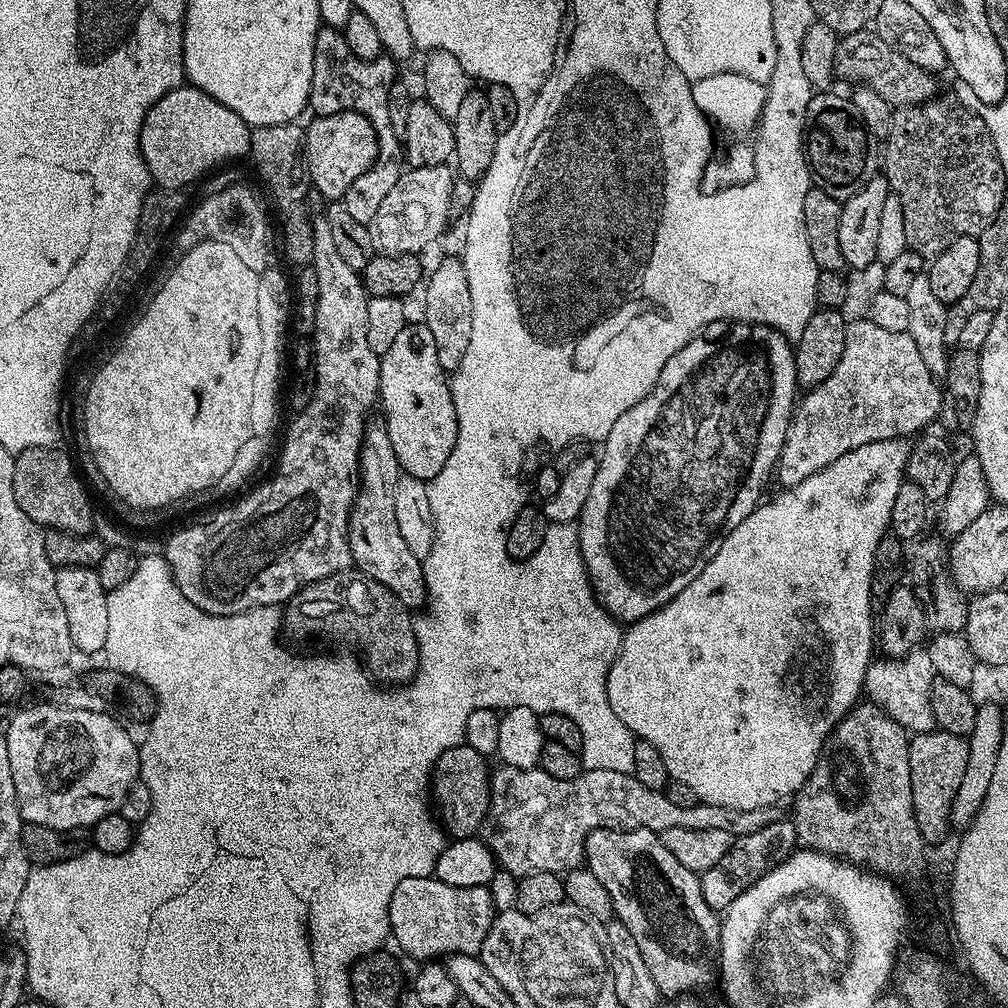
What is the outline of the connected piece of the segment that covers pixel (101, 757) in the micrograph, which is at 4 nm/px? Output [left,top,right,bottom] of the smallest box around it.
[3,702,140,830]

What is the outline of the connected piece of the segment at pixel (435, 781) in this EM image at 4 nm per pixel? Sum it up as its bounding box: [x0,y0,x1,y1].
[430,742,492,840]

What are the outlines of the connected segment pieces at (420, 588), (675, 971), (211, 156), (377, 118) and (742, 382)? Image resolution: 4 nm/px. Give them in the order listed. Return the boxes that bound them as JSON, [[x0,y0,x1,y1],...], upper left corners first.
[[348,422,424,610],[584,828,721,997],[140,86,251,189],[308,26,406,224],[578,320,798,626]]

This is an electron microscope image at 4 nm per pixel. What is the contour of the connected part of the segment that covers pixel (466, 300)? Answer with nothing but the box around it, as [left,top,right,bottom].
[422,255,472,374]

